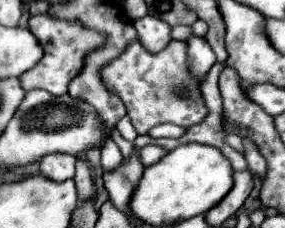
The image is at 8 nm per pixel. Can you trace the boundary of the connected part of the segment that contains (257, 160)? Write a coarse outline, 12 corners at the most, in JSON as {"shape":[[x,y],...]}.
{"shape":[[242,139],[248,169],[266,175],[266,161],[248,139]]}

